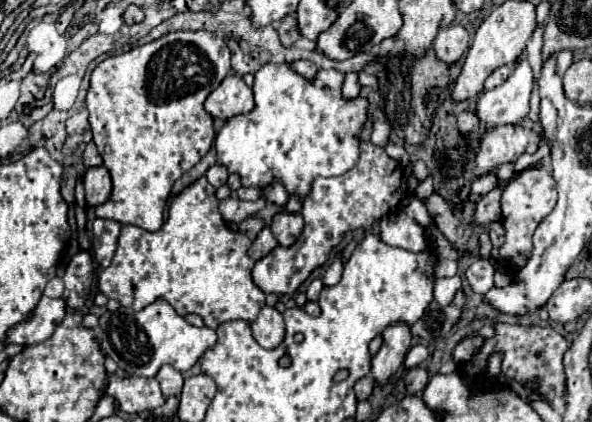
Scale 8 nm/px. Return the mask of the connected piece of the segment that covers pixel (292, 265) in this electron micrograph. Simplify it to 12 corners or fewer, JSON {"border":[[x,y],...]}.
{"border":[[360,141],[342,177],[316,177],[298,245],[252,269],[292,295],[348,231],[402,207],[404,171]]}

